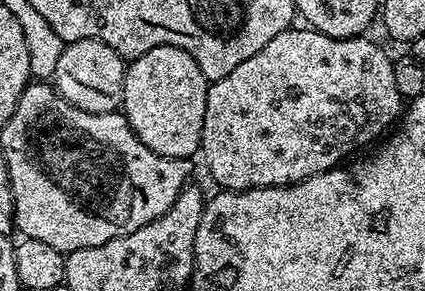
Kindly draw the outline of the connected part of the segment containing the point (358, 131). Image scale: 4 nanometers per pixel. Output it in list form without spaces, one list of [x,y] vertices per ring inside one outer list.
[[[290,26],[284,32],[275,34],[275,38],[271,38],[271,42],[267,42],[267,46],[263,46],[263,50],[259,50],[259,54],[251,54],[251,58],[247,58],[247,62],[239,62],[239,66],[235,66],[235,70],[231,70],[231,74],[227,74],[227,78],[219,78],[209,84],[205,113],[203,114],[199,156],[205,159],[205,168],[209,171],[210,178],[217,183],[218,189],[242,192],[248,188],[270,188],[306,180],[348,161],[350,159],[348,156],[352,152],[357,152],[360,148],[365,147],[368,149],[370,147],[368,144],[372,140],[380,141],[398,123],[403,101],[399,90],[395,90],[394,57],[392,55],[388,56],[375,41],[368,40],[370,37],[365,34],[351,38],[331,38],[308,26],[297,27]]]

